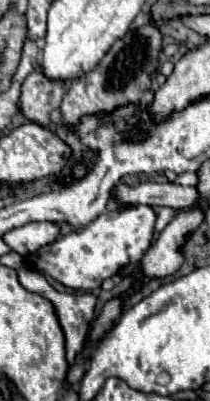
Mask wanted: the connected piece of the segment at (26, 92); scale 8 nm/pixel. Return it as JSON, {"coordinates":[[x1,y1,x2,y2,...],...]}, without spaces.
{"coordinates":[[36,69,22,83,18,109,28,121,50,129,50,113,60,107,62,95,64,83,50,81,42,75,42,69]]}

